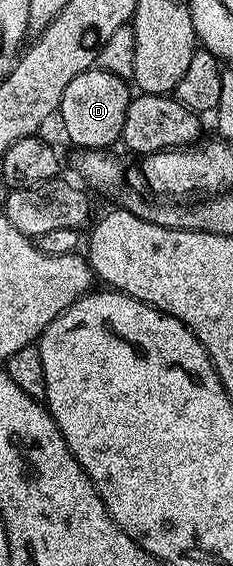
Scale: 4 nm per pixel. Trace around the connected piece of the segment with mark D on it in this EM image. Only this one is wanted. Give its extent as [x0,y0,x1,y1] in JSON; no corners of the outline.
[57,68,132,150]

